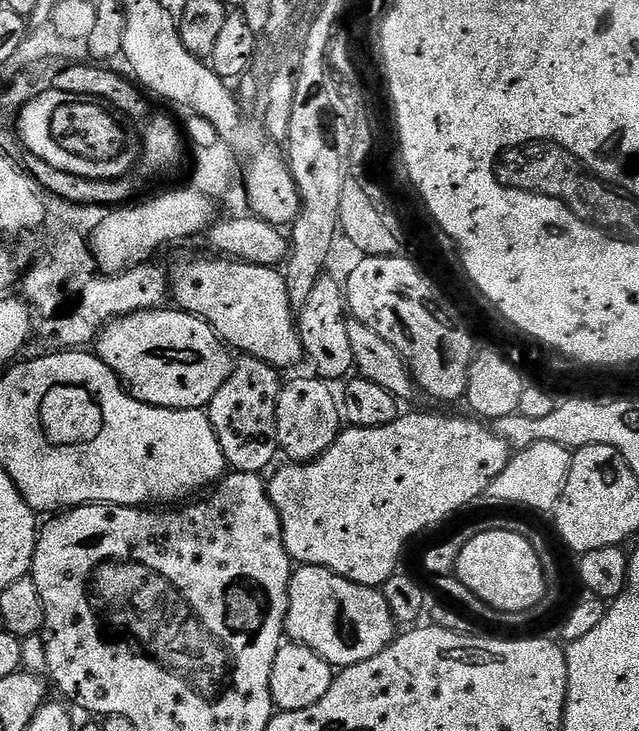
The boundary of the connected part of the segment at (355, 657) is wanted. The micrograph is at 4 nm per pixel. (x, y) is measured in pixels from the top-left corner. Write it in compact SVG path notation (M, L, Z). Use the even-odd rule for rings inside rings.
M306 564L292 573L284 631L291 643L314 650L333 669L343 670L382 654L396 639L398 625L380 588L367 588L322 566Z

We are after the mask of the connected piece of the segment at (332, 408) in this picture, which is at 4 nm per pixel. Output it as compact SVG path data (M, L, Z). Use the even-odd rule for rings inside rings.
M311 375L301 380L292 380L283 385L276 407L276 438L281 453L288 455L289 461L307 464L309 460L317 460L340 436L342 431L342 408L338 403L338 396L332 393L333 385Z

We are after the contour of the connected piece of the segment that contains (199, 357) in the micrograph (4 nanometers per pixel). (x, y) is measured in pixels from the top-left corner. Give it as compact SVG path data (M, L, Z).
M175 306L132 312L128 316L119 316L110 321L105 328L101 328L99 336L96 337L94 352L124 381L132 395L155 408L207 409L214 394L218 394L218 390L222 390L222 386L230 378L234 367L233 353L219 334L202 318L192 316L189 312L181 312Z

